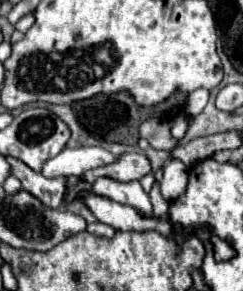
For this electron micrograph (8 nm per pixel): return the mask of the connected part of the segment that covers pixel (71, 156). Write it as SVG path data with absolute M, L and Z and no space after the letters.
M82 146L82 148L66 148L62 154L46 162L42 168L42 174L46 178L56 178L56 176L82 176L88 170L108 166L116 162L118 156L108 152L102 146Z

